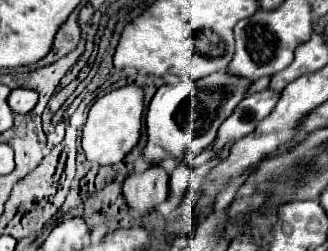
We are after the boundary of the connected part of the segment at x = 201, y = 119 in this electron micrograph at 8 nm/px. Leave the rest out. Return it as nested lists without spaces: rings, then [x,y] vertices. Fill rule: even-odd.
[[[215,72],[211,76],[205,76],[197,82],[183,78],[177,84],[163,84],[147,112],[147,146],[145,146],[145,160],[149,164],[159,164],[165,158],[179,158],[179,156],[195,156],[205,146],[209,146],[215,140],[215,134],[219,126],[227,120],[227,116],[233,114],[235,106],[247,96],[247,90],[253,82],[247,82],[247,78],[235,78],[235,74]]]

